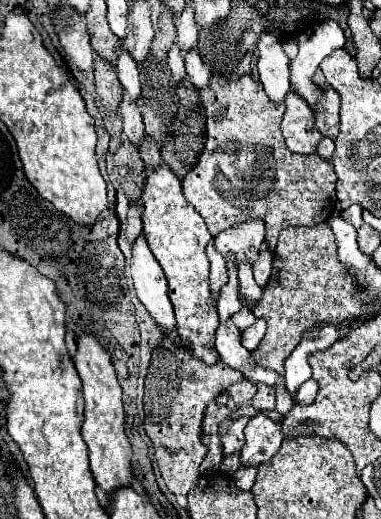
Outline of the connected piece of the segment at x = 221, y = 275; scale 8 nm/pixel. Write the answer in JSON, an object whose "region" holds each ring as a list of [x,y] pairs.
{"region":[[[213,241],[207,245],[207,255],[209,255],[209,261],[211,261],[211,291],[213,291],[215,302],[217,302],[221,287],[228,282],[227,269],[225,269],[223,257],[213,249]]]}

